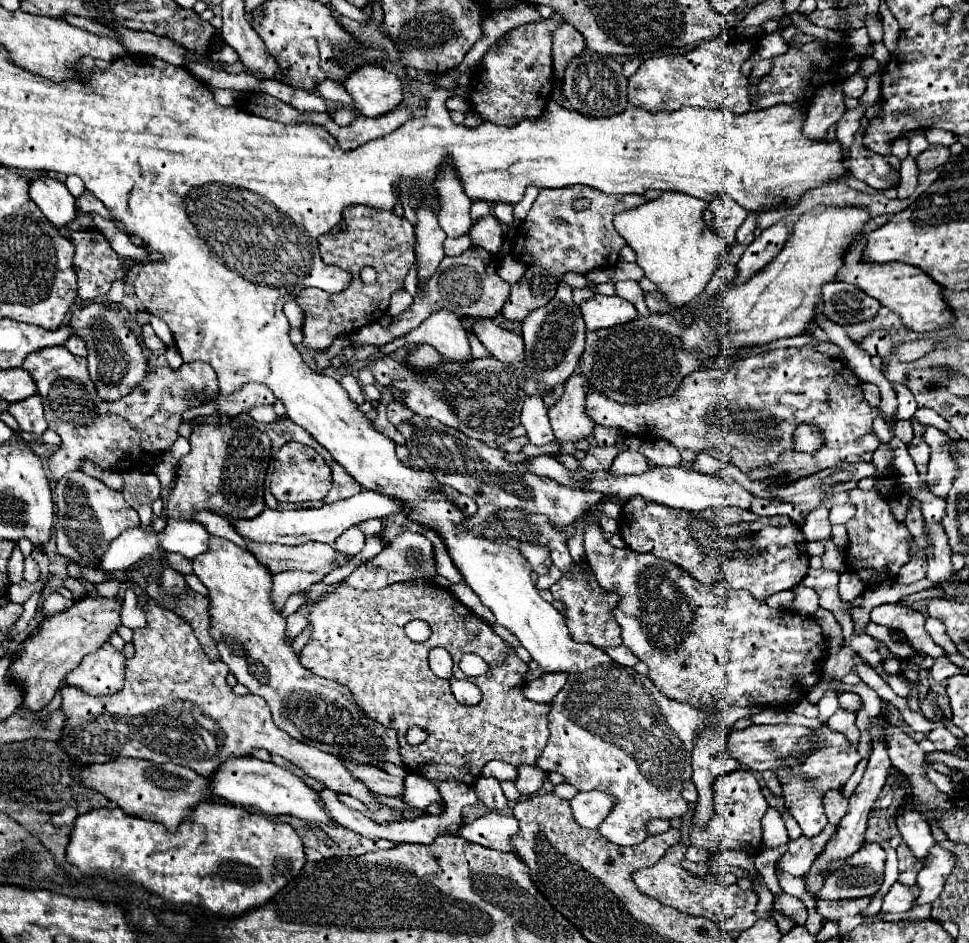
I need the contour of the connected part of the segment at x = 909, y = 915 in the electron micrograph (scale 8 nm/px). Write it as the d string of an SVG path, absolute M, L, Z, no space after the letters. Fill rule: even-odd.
M924 904L910 909L902 913L882 913L880 912L877 917L881 921L886 922L900 922L900 921L916 921L931 917L932 904Z

